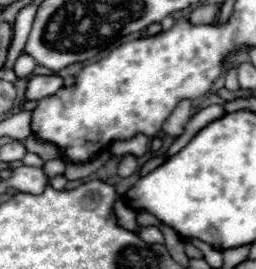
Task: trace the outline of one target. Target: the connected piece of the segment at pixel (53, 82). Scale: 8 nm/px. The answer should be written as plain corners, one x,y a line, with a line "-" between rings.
30,76
28,78
28,86
26,86
26,98
28,100
42,100
46,96
56,94
62,88
64,80
60,76

